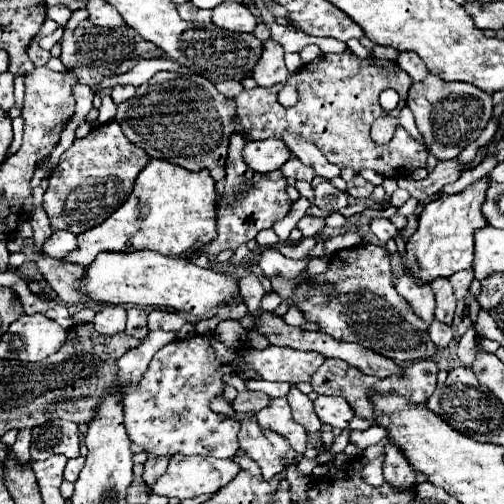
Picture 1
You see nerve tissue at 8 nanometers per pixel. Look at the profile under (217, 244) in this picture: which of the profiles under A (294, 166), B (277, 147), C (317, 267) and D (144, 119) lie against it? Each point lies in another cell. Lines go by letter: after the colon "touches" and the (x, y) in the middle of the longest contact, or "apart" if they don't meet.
A: touches (282, 175)
B: touches (250, 166)
C: apart
D: touches (226, 153)

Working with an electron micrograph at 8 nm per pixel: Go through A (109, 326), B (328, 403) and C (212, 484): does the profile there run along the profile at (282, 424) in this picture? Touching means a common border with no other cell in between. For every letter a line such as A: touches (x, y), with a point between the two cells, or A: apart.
A: apart
B: apart
C: apart

